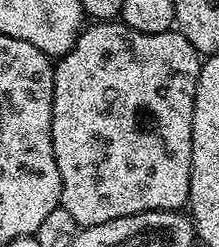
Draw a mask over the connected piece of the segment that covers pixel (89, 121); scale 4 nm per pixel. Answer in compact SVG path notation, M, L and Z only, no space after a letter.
M98 20L93 24L87 25L79 34L78 39L74 42L74 47L61 55L54 62L54 95L52 96L52 148L56 156L56 168L60 168L60 184L62 185L62 201L61 209L66 209L66 214L74 222L79 222L79 227L95 226L96 224L108 224L108 220L116 220L124 216L132 216L140 212L148 212L149 210L182 210L189 203L189 180L192 176L192 112L194 111L194 93L196 92L196 84L198 77L202 71L203 59L200 57L198 50L192 48L192 44L188 44L188 40L184 35L178 33L177 29L171 28L166 31L149 34L148 32L140 32L133 30L127 26L122 20Z

